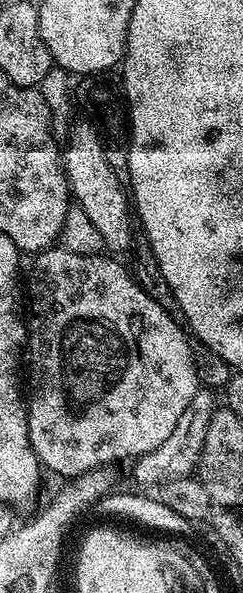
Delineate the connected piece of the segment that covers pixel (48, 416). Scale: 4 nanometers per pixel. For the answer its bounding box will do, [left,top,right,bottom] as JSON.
[25,248,201,480]

